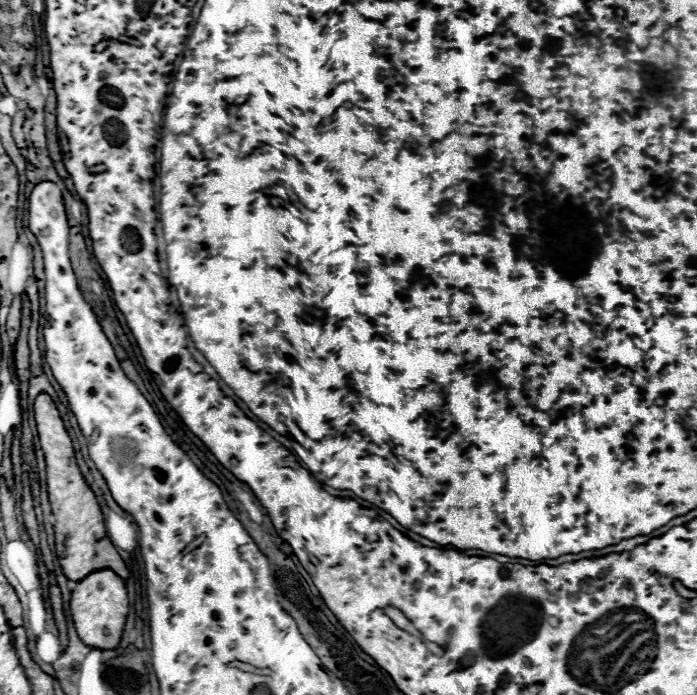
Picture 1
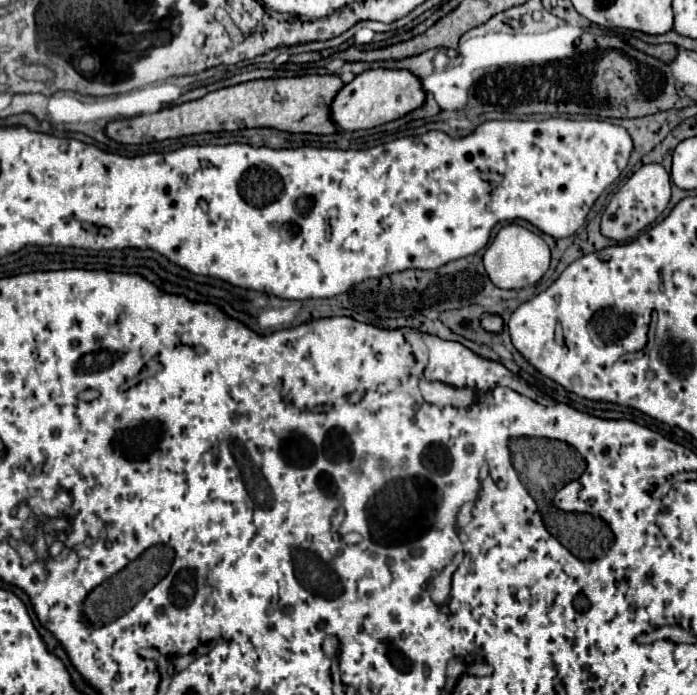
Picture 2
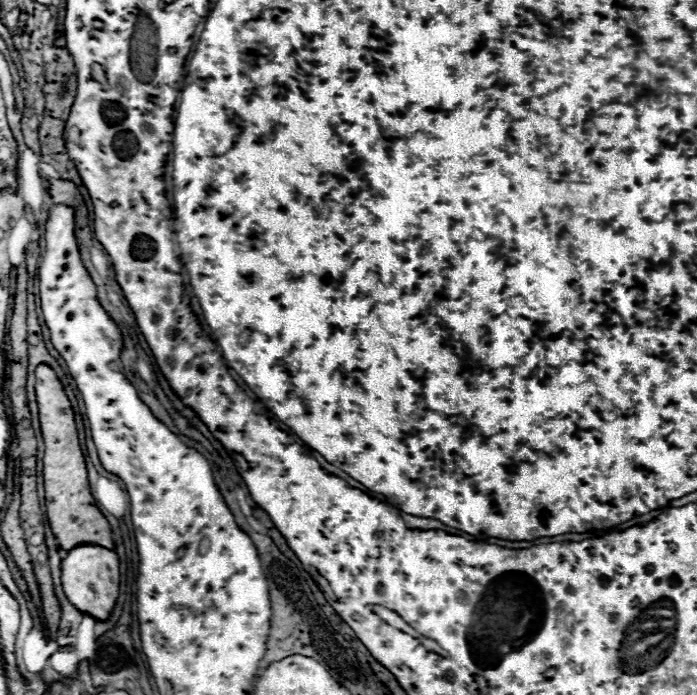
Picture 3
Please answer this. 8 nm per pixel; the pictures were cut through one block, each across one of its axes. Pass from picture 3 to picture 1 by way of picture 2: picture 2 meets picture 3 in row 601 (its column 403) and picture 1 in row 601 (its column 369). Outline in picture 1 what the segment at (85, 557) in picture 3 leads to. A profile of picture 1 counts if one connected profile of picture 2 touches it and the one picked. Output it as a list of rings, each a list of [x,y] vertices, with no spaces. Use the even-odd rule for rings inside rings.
[[[108,570],[92,572],[92,576],[86,576],[82,582],[76,582],[76,588],[72,590],[70,610],[76,632],[88,648],[100,648],[100,650],[116,648],[122,640],[128,618],[128,594],[124,580],[120,580],[120,576]]]

